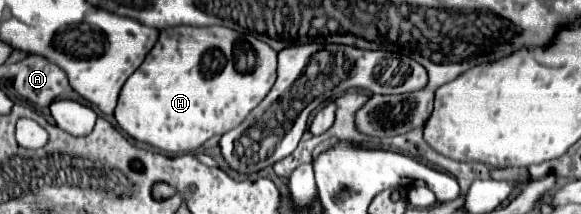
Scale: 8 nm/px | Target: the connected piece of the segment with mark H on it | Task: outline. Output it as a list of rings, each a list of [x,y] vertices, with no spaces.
[[[174,26],[174,30],[160,30],[142,66],[122,86],[114,118],[138,142],[162,152],[194,152],[212,136],[222,136],[236,128],[266,98],[276,82],[276,66],[276,52],[266,42],[226,26]]]

